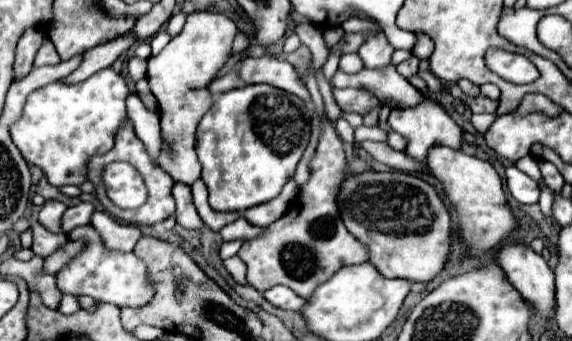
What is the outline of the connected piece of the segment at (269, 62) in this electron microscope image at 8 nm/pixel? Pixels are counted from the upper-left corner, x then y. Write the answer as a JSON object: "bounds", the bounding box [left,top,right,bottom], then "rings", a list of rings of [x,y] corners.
{"bounds":[239,54,311,102],"rings":[[[265,54],[263,58],[247,56],[239,66],[239,76],[243,84],[269,84],[289,94],[295,94],[303,102],[311,102],[309,90],[299,78],[293,64],[285,60],[277,60],[275,56]]]}

